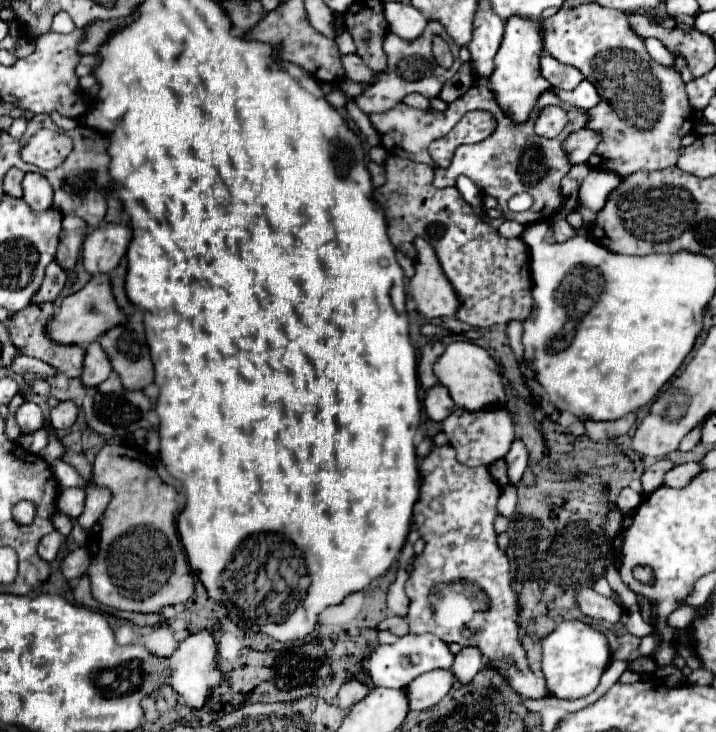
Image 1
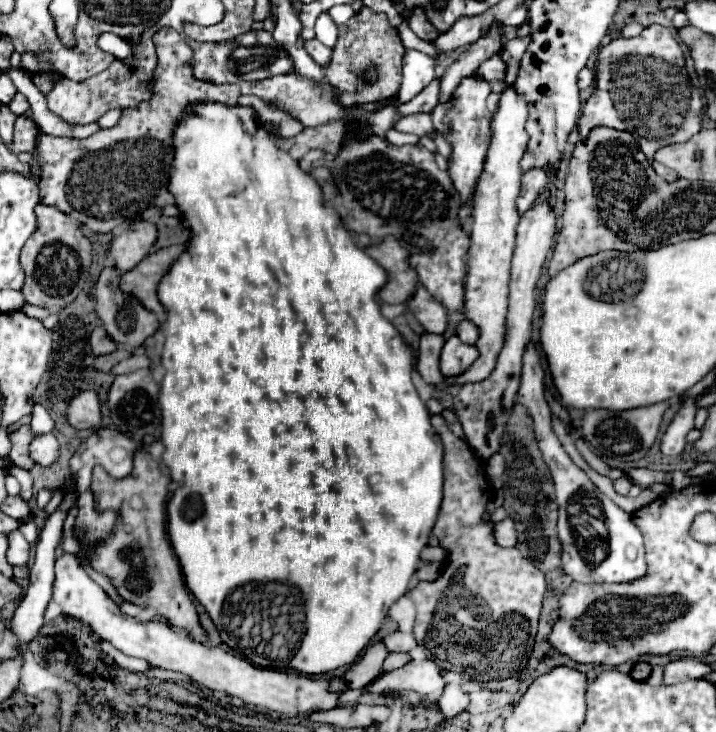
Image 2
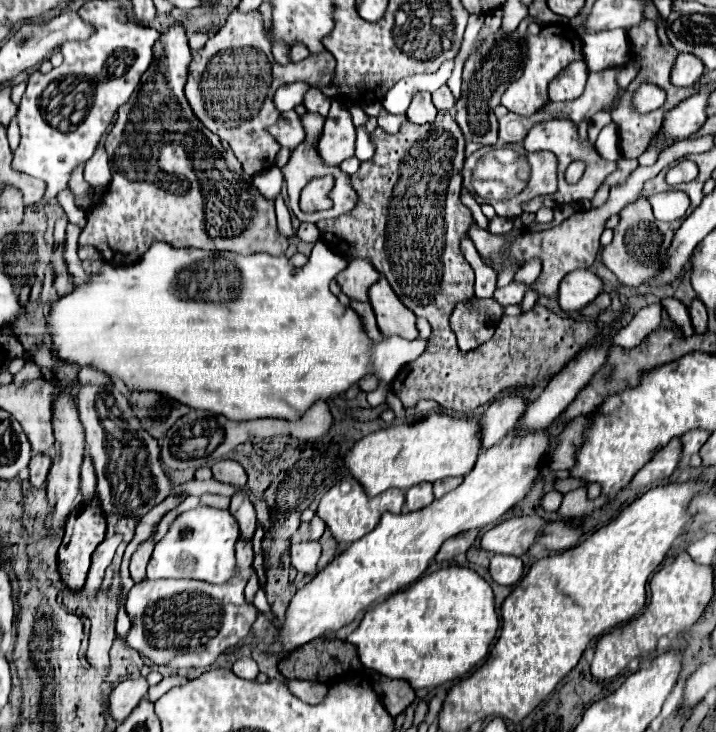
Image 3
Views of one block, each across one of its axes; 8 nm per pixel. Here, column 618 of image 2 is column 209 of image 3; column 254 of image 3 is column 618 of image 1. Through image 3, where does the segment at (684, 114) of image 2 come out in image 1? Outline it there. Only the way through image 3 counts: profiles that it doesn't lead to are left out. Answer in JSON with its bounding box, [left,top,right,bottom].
[544,4,694,176]

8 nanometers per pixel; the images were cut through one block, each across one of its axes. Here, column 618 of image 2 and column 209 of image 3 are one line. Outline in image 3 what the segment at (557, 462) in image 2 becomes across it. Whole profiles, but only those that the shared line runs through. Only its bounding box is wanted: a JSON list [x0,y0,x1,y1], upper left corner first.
[146,506,238,584]

